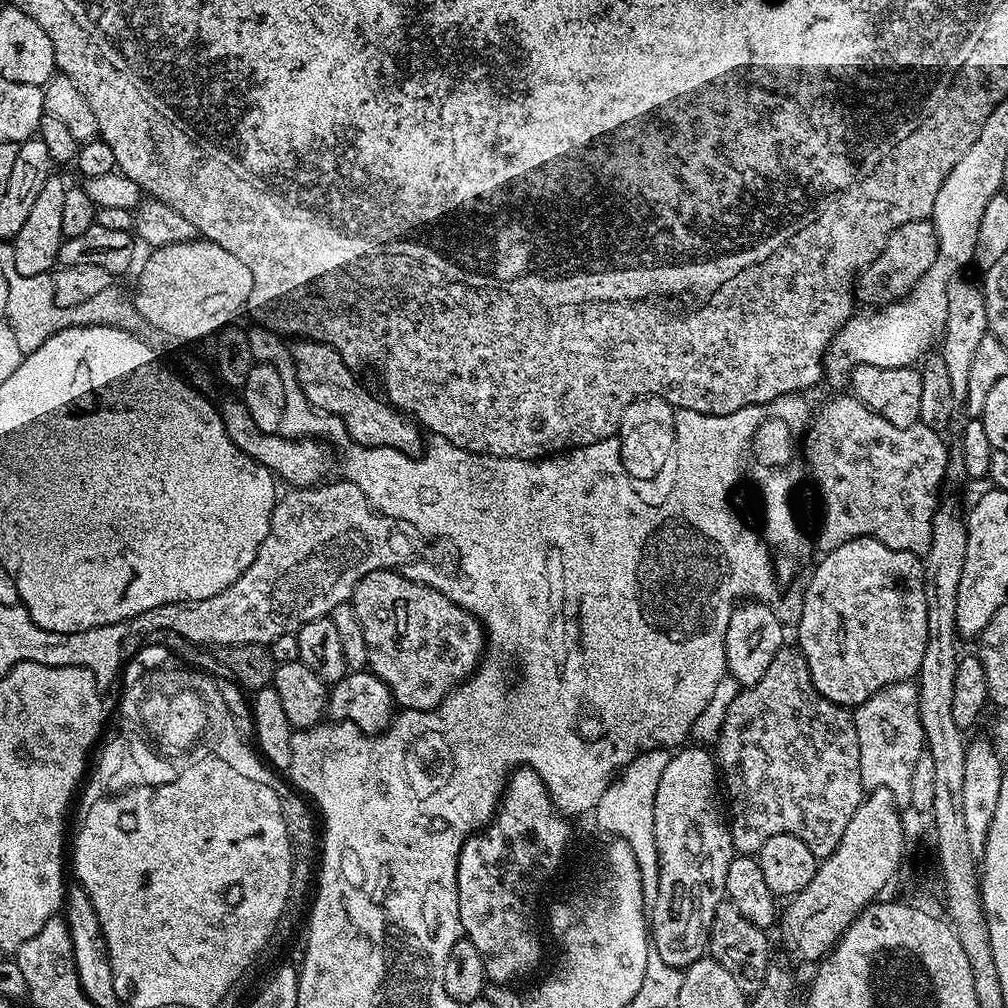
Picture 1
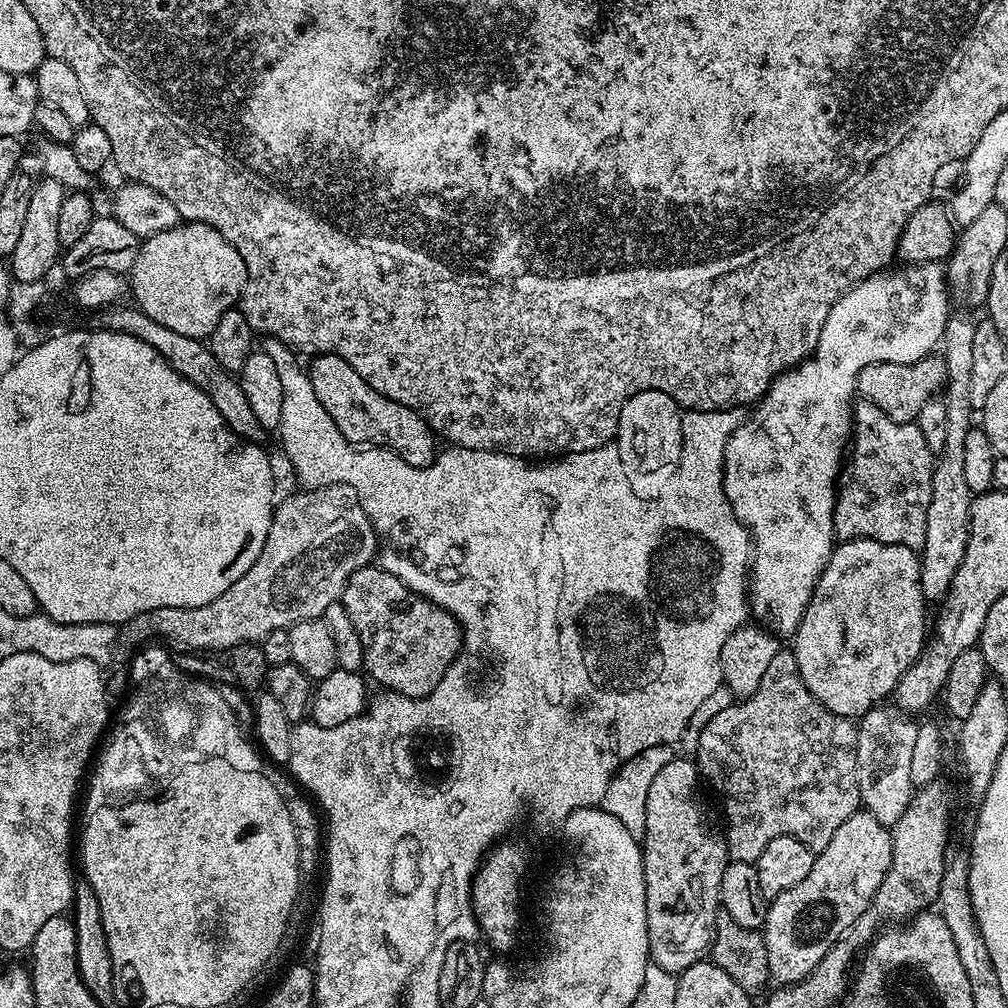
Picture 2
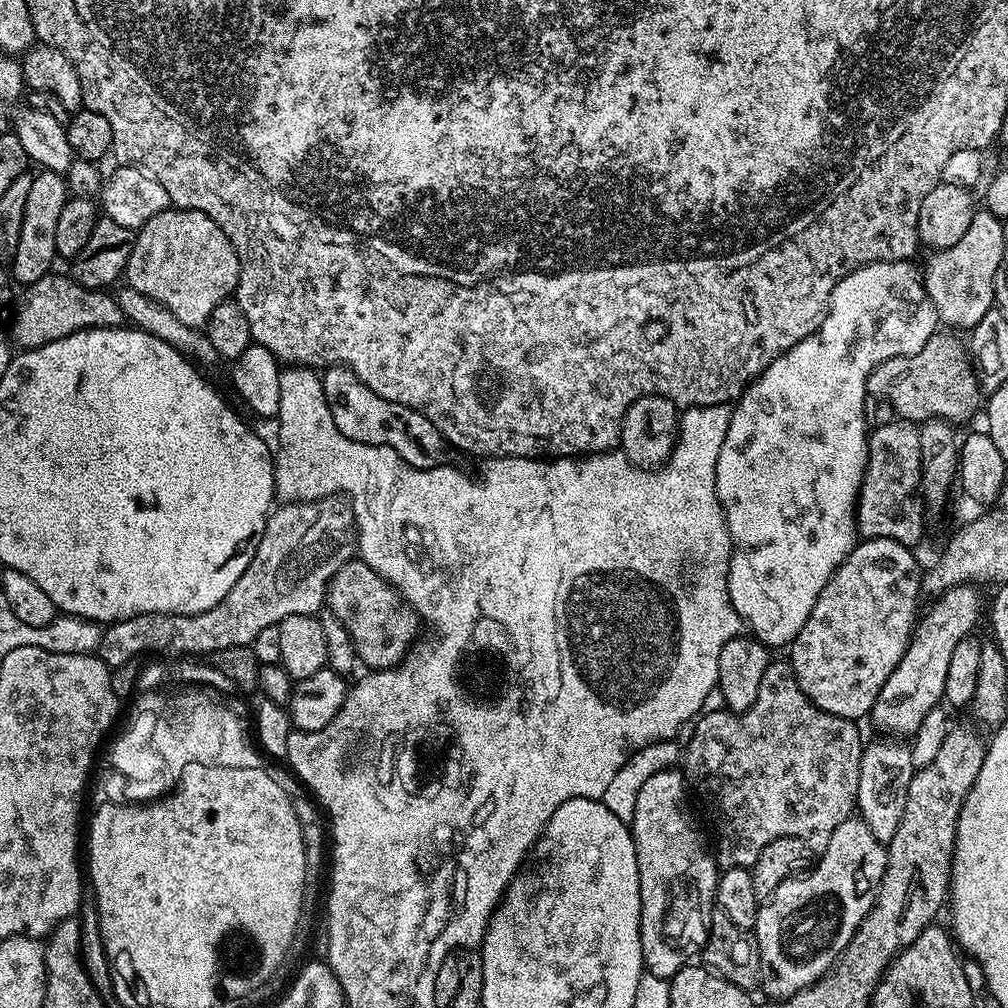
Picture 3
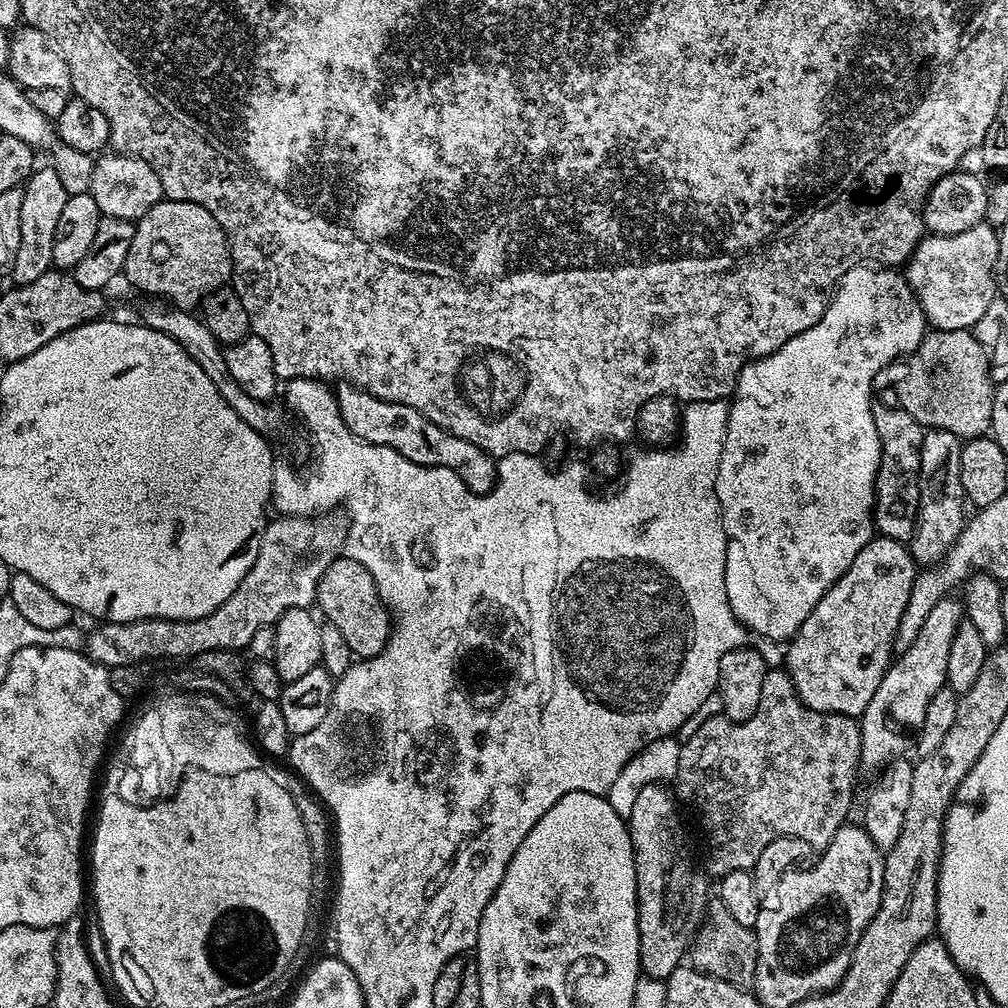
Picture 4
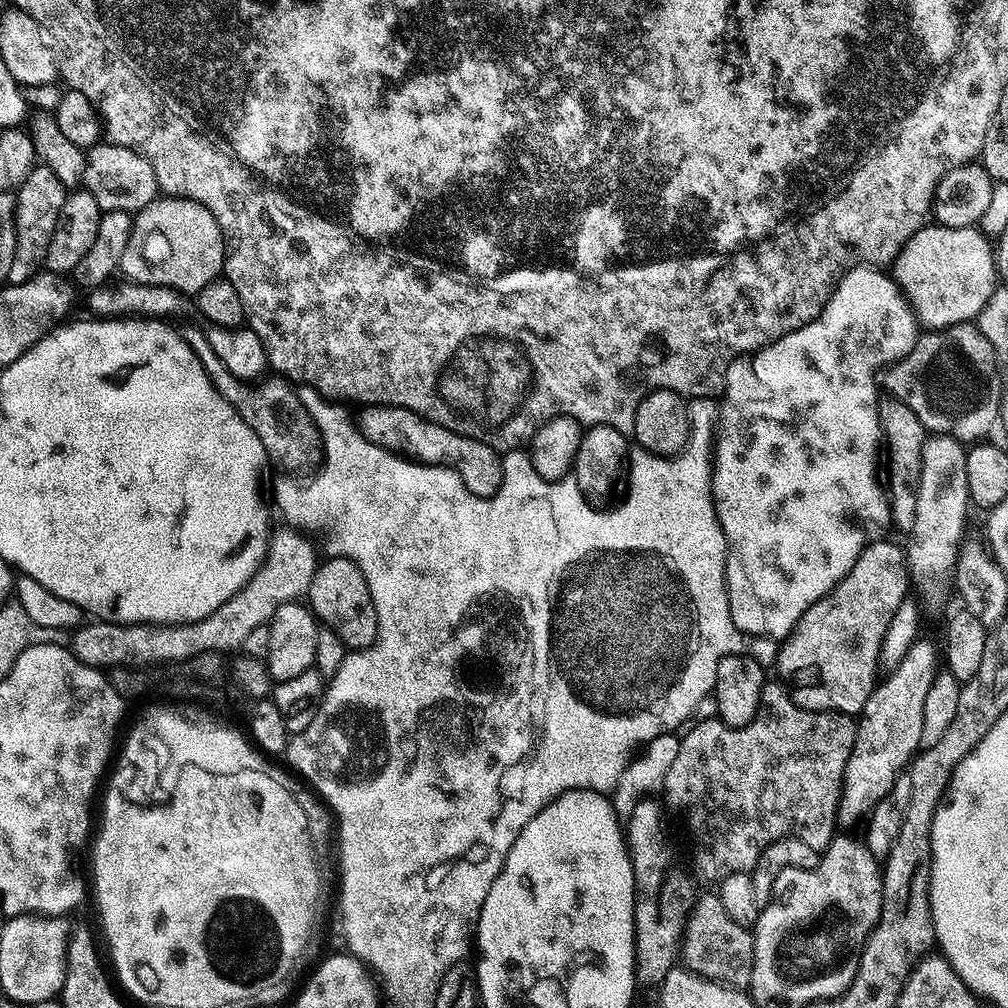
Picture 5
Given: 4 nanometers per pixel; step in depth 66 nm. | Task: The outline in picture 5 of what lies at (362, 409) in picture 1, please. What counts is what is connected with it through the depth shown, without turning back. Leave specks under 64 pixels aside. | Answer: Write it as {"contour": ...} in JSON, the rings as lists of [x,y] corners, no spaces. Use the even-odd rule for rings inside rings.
{"contour":[[[374,404],[363,409],[358,416],[358,427],[370,443],[387,452],[394,452],[405,460],[414,460],[417,464],[435,464],[441,468],[455,468],[469,492],[476,496],[492,496],[504,481],[504,461],[501,453],[478,442],[469,436],[446,430],[425,416],[419,416],[398,406]]]}

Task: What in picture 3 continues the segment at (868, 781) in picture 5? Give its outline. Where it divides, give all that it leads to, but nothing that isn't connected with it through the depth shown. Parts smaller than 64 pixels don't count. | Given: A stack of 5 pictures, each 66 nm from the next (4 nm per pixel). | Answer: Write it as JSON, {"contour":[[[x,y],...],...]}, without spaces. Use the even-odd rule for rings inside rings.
{"contour":[[[959,584],[946,589],[931,601],[932,609],[919,617],[912,642],[906,654],[902,654],[902,662],[898,662],[894,674],[886,678],[886,686],[882,686],[870,713],[870,720],[884,731],[881,733],[892,738],[915,737],[918,726],[922,726],[922,718],[944,700],[946,670],[950,670],[954,646],[958,646],[962,638],[973,635],[975,628],[972,627],[980,616],[980,592],[976,588],[979,587]]]}

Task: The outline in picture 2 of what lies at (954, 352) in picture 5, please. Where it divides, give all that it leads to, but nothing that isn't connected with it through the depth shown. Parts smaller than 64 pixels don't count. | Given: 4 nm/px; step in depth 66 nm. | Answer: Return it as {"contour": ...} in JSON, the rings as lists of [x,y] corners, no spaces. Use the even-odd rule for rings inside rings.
{"contour":[[[929,354],[920,360],[908,362],[889,362],[887,364],[871,364],[858,374],[856,391],[863,399],[868,400],[882,414],[886,414],[894,422],[910,424],[926,406],[928,400],[937,395],[936,392],[948,383],[948,370],[943,355]]]}

